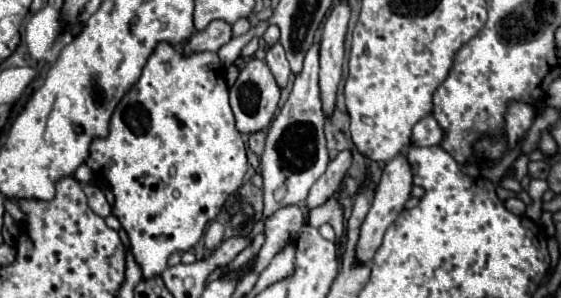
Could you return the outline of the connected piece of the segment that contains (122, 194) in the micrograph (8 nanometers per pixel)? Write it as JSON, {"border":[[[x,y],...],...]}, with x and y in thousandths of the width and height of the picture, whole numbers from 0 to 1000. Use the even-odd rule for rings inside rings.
{"border":[[[283,144],[280,164],[273,171],[273,185],[266,191],[262,218],[255,225],[255,245],[248,258],[248,272],[230,299],[230,312],[223,312],[223,326],[216,332],[216,346],[209,352],[201,393],[198,393],[198,419],[194,419],[194,460],[187,466],[169,466],[162,480],[162,513],[159,513],[159,534],[155,534],[155,554],[168,577],[171,567],[180,577],[180,591],[191,601],[198,614],[198,634],[201,634],[201,654],[205,654],[205,688],[201,688],[201,721],[216,742],[219,768],[226,775],[230,789],[230,815],[234,815],[234,836],[237,836],[237,856],[244,869],[244,883],[251,889],[255,903],[255,930],[266,936],[266,930],[276,930],[276,923],[287,923],[294,903],[298,903],[298,869],[305,849],[319,842],[337,842],[358,795],[362,795],[362,775],[365,775],[365,755],[373,742],[380,742],[401,668],[419,648],[430,614],[433,614],[433,587],[440,574],[440,513],[437,513],[437,480],[430,466],[430,446],[419,433],[419,399],[415,399],[415,379],[412,379],[412,359],[408,359],[408,319],[405,319],[405,279],[401,279],[401,225],[398,211],[390,205],[387,178],[344,178],[337,191],[326,185],[323,158],[305,158],[301,144]],[[312,560],[312,587],[305,594],[301,587],[301,567]]]}

